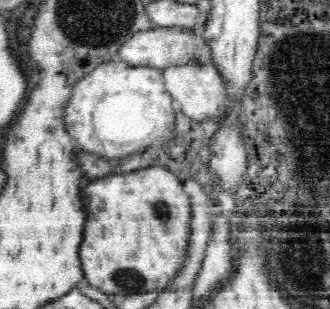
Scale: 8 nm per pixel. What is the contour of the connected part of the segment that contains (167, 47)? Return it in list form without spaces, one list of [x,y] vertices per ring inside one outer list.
[[[159,29],[158,31],[148,31],[148,33],[134,35],[130,41],[122,45],[118,52],[118,60],[122,60],[132,67],[150,67],[162,70],[165,67],[182,64],[186,59],[192,59],[192,57],[200,55],[203,56],[205,61],[211,63],[208,45],[204,43],[200,35],[187,35],[187,33],[170,31],[170,29]]]

